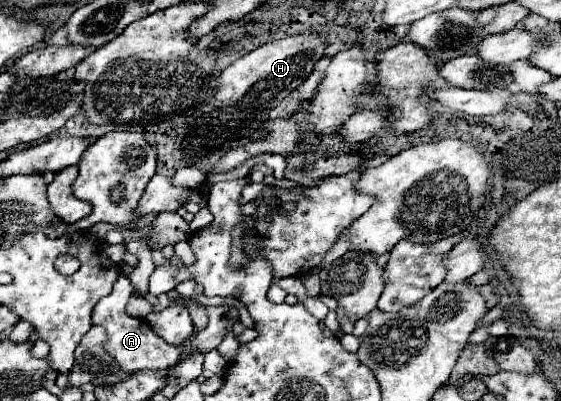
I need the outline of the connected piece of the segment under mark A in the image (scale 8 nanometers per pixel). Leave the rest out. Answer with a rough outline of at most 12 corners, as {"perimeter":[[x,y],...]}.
{"perimeter":[[103,297],[93,323],[123,371],[167,369],[179,345],[157,337],[125,303]]}

